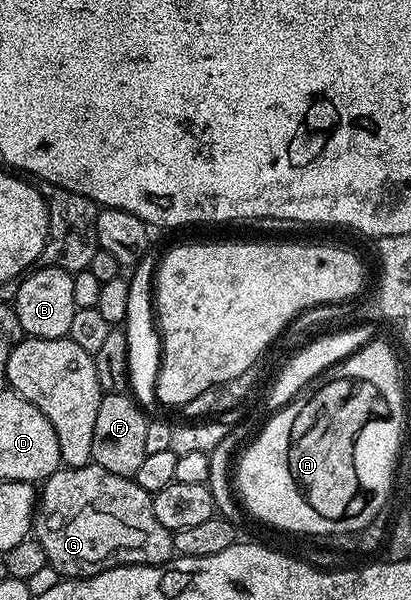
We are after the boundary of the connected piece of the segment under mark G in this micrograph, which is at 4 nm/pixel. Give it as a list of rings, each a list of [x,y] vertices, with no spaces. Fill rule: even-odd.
[[[94,463],[81,467],[80,469],[69,469],[60,467],[52,477],[48,477],[41,485],[41,496],[37,501],[37,509],[42,516],[37,521],[37,540],[41,547],[45,547],[47,564],[52,565],[59,572],[60,578],[78,579],[80,577],[92,577],[95,573],[100,573],[106,569],[116,569],[122,565],[161,565],[166,566],[170,557],[175,553],[175,542],[171,530],[161,527],[157,523],[157,515],[153,515],[153,503],[151,502],[152,494],[147,493],[134,479],[122,477],[113,471],[105,471],[105,467]]]

